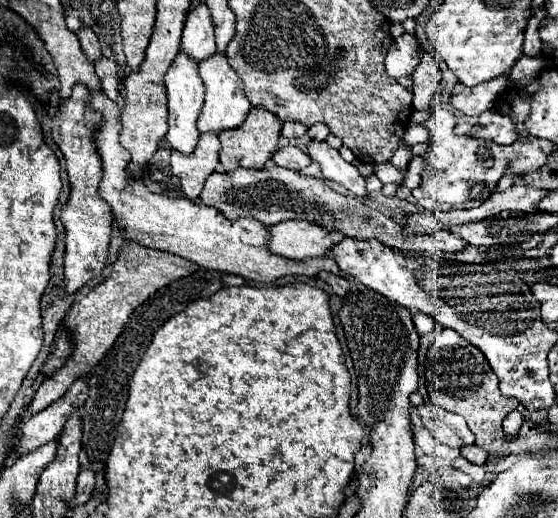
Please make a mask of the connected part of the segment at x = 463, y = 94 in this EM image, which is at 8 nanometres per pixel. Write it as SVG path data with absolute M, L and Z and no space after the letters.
M509 71L503 73L503 77L497 77L497 79L491 79L491 81L485 81L477 87L471 87L467 89L465 85L457 83L453 93L451 93L451 105L463 113L463 115L469 115L469 117L477 117L481 115L483 111L491 109L495 97L505 91L509 83Z

